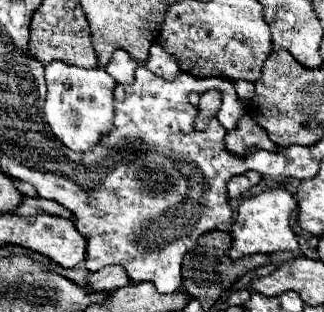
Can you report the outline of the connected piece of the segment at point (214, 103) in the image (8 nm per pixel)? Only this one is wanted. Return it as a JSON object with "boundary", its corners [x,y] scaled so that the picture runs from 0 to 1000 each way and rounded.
{"boundary":[[[636,292],[617,304],[617,330],[611,330],[611,369],[605,369],[605,413],[623,413],[623,394],[654,381],[673,349],[679,349],[679,330],[685,330],[685,311],[679,311],[679,292]]]}

